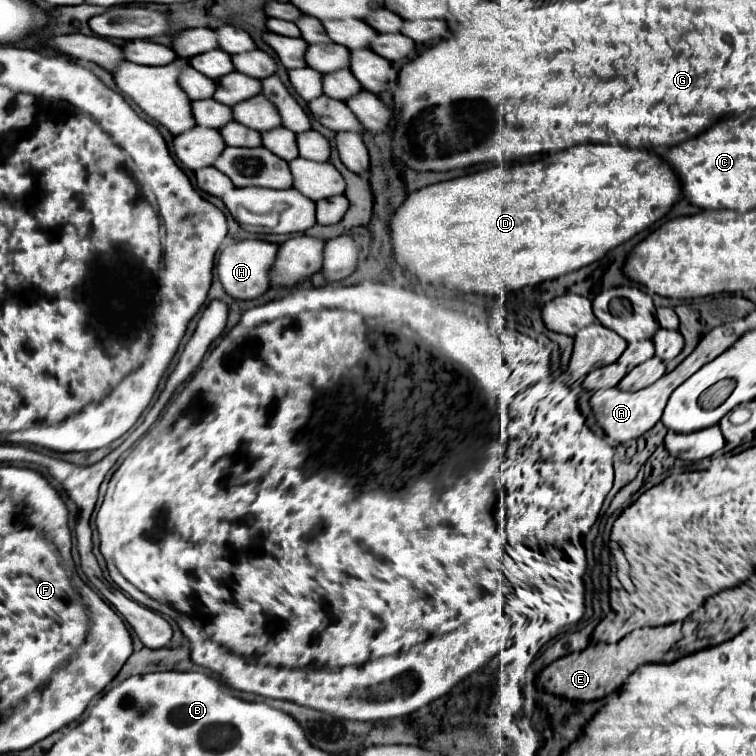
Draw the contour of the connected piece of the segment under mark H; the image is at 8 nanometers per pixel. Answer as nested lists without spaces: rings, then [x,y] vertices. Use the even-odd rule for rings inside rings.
[[[247,239],[225,247],[217,261],[217,275],[225,293],[231,295],[233,299],[255,299],[263,295],[269,289],[269,269],[271,263],[275,261],[275,251],[277,251],[275,243],[259,239]]]

